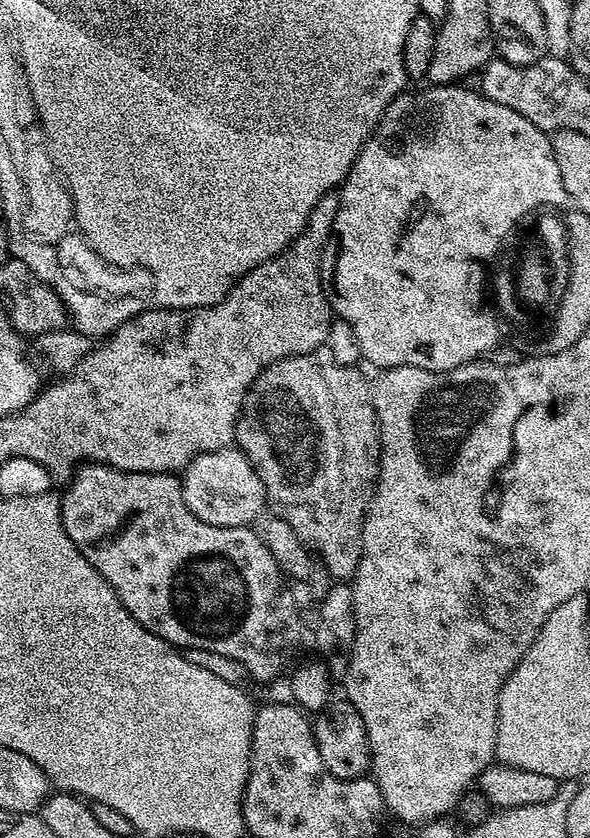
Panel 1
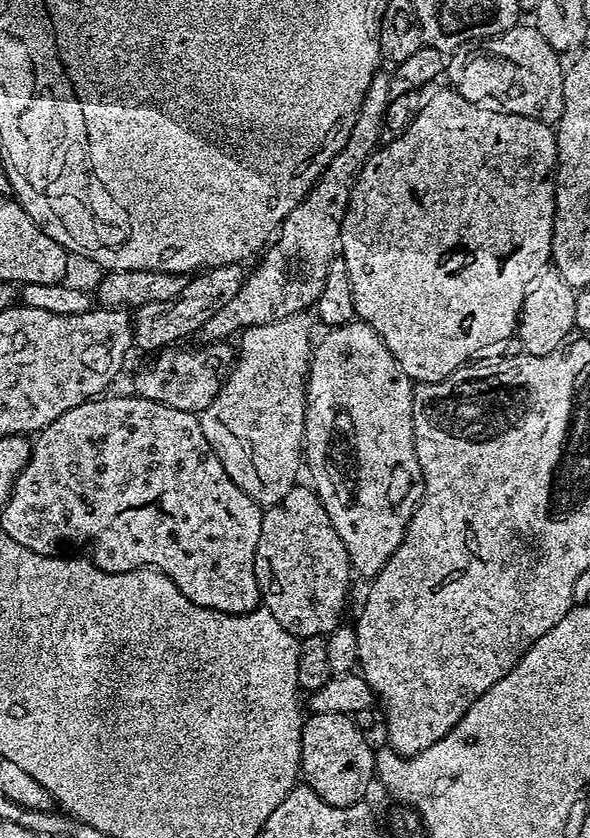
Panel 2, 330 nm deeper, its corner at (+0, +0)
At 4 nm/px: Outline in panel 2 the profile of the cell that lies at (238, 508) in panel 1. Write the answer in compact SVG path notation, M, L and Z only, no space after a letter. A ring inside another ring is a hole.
M304 314L287 316L278 322L259 324L239 333L240 352L238 348L238 359L231 365L232 373L230 368L210 406L199 413L202 434L206 434L206 442L210 442L214 454L218 454L222 470L230 474L238 490L250 494L250 498L254 498L254 502L261 506L277 504L286 498L286 494L297 487L296 475L302 472L306 381L314 347L312 324L306 317Z

